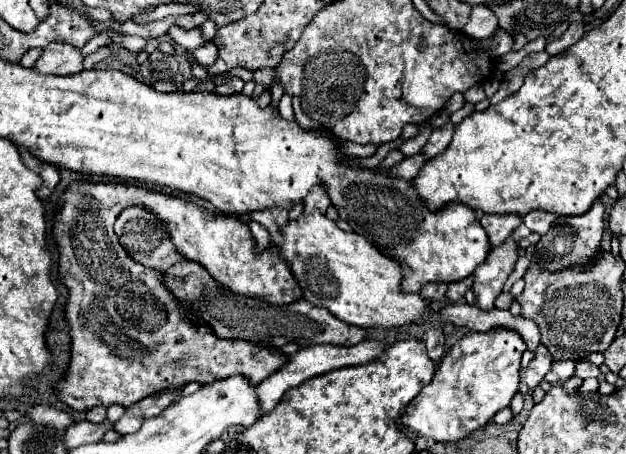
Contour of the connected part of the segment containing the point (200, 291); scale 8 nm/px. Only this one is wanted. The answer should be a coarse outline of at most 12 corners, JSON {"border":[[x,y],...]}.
{"border":[[125,208],[115,232],[219,338],[353,346],[367,330],[297,300],[233,296],[179,256],[163,222]]}

